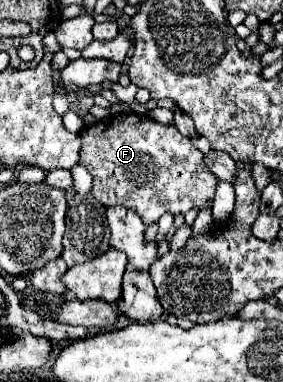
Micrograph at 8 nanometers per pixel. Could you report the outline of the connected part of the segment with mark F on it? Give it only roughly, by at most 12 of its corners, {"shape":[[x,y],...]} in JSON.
{"shape":[[118,114],[80,130],[102,206],[146,226],[204,210],[218,180],[174,126]]}

